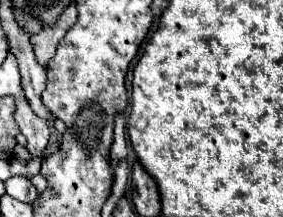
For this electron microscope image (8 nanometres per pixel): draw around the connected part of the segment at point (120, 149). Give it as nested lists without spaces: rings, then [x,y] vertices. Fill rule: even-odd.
[[[122,111],[116,113],[114,117],[114,145],[110,149],[110,165],[116,167],[120,159],[126,157],[126,139],[124,139],[124,115]]]

